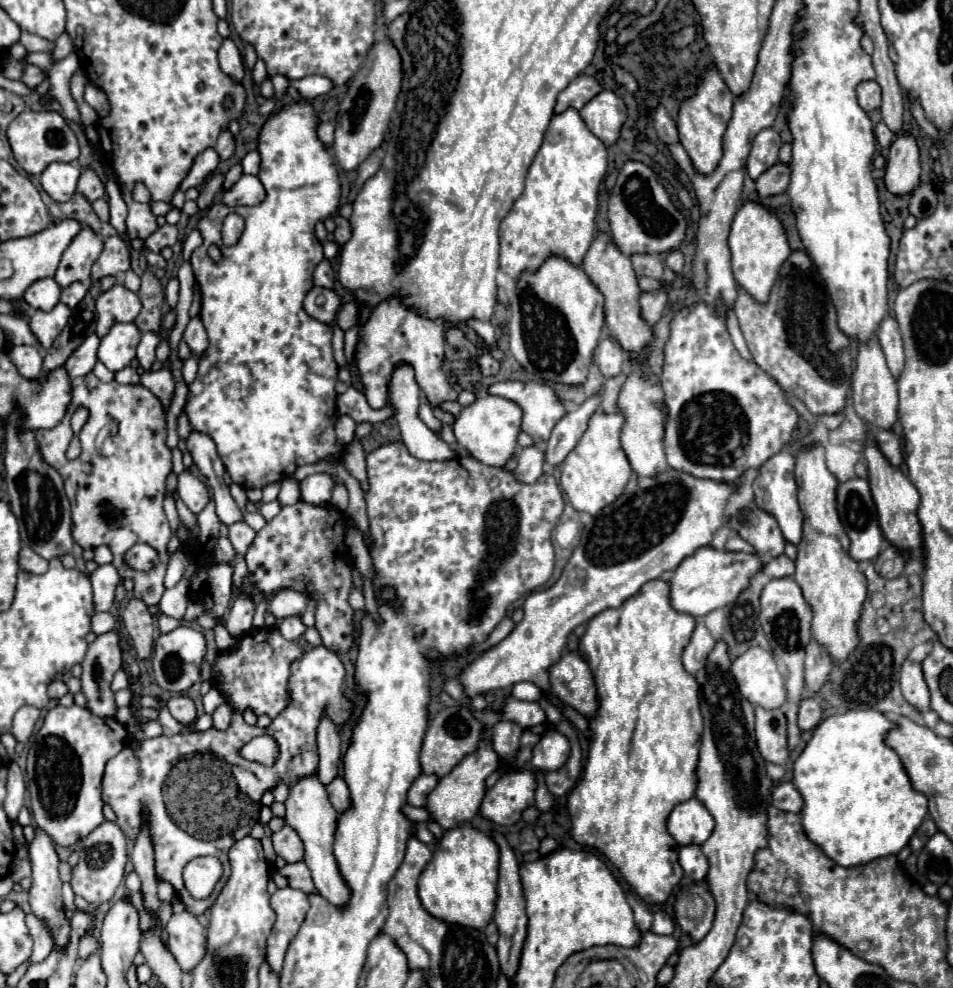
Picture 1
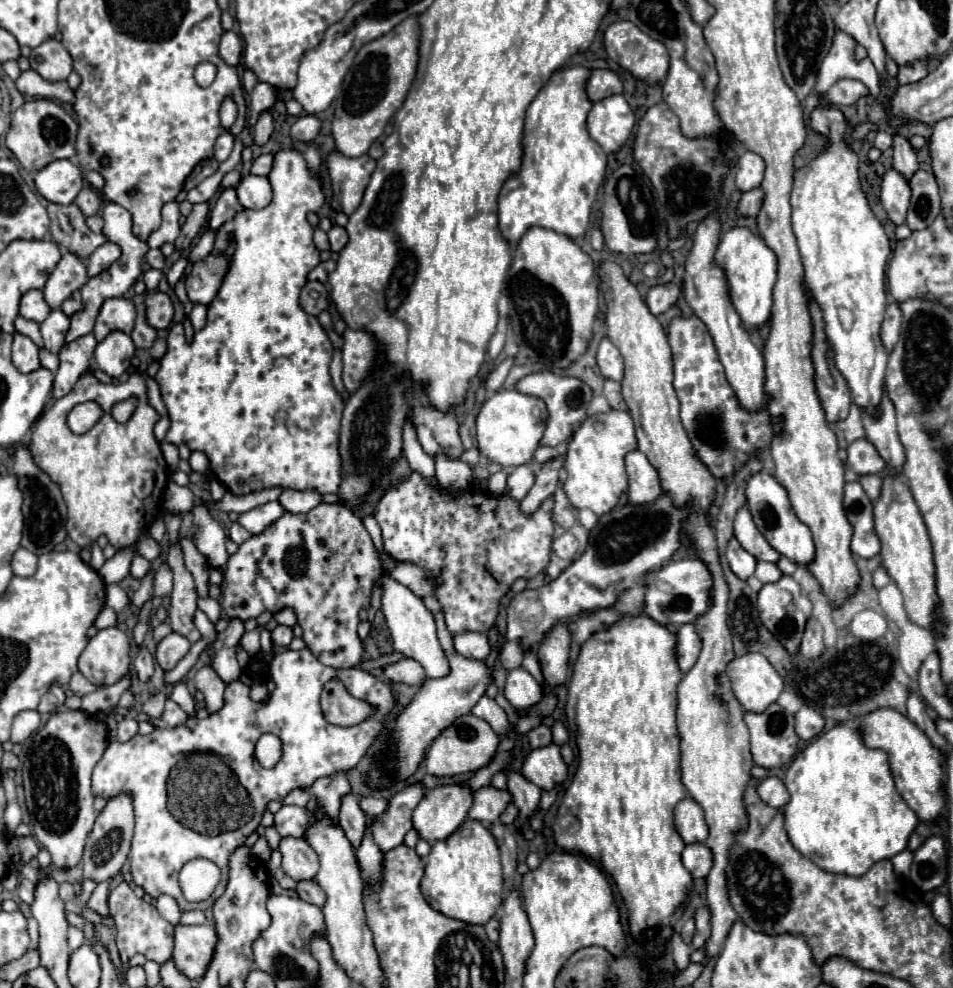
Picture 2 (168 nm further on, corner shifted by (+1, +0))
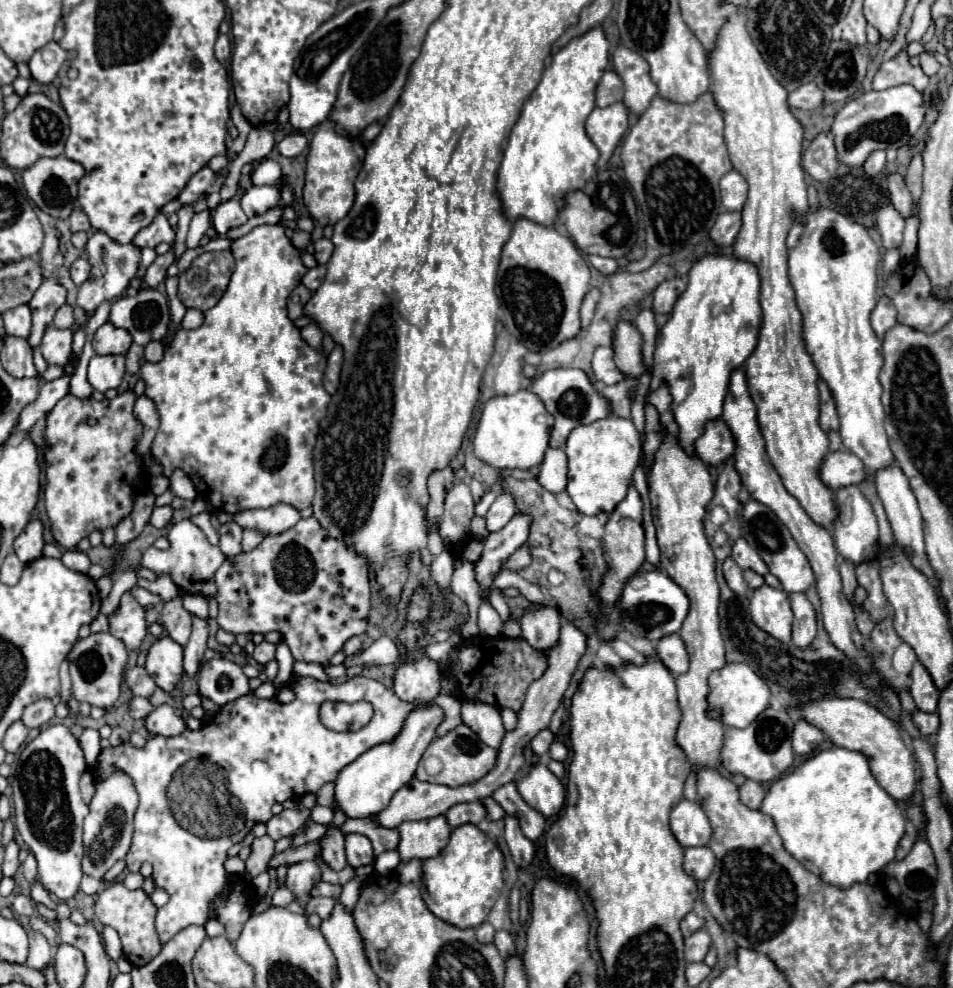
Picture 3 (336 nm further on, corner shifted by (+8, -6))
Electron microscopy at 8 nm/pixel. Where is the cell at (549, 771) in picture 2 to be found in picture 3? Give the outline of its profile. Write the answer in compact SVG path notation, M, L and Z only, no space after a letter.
M536 763L534 767L530 767L526 775L516 783L522 799L544 817L552 817L562 809L566 791L560 779L544 763Z

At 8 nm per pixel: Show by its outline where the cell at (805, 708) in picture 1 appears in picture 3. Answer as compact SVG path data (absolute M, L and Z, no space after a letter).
M800 719L792 731L792 747L798 755L808 755L822 739L824 733L804 719Z

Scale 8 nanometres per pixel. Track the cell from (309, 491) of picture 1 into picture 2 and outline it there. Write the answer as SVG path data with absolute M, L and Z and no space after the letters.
M287 489L279 495L279 503L287 513L307 513L321 503L321 495L315 491Z

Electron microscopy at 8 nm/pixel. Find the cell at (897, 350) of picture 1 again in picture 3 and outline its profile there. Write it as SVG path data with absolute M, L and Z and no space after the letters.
M888 297L878 299L878 305L874 307L870 321L872 321L872 327L880 339L886 335L886 331L890 331L898 323L898 313L892 307L892 303L888 301Z

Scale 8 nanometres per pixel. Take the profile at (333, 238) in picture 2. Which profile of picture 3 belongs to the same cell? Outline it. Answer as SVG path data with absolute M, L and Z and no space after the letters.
M322 237L322 239L318 239L314 243L314 257L316 257L318 263L328 263L332 251L334 251L334 243L330 239L326 239L326 237Z

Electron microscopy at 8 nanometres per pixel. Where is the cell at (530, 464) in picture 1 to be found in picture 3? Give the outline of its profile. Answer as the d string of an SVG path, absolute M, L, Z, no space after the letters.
M502 491L496 501L492 503L492 507L486 513L486 527L488 531L498 531L502 529L508 519L512 519L512 515L516 513L516 501L514 495L508 491Z

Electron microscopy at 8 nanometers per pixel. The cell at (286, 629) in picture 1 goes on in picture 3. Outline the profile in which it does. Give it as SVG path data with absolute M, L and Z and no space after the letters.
M262 641L260 645L256 645L252 657L260 663L260 665L266 665L268 661L272 661L276 655L276 645L274 643L268 643L268 641Z

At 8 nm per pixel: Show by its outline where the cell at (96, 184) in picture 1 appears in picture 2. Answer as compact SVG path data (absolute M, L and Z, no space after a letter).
M85 187L85 189L81 189L81 193L77 195L75 205L81 209L81 213L83 213L85 217L91 217L91 215L99 213L103 201L101 201L101 197L99 197L91 187Z

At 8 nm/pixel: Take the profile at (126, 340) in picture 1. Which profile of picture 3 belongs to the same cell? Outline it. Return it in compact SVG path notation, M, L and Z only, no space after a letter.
M94 355L88 365L88 381L96 391L118 389L124 377L124 355Z

